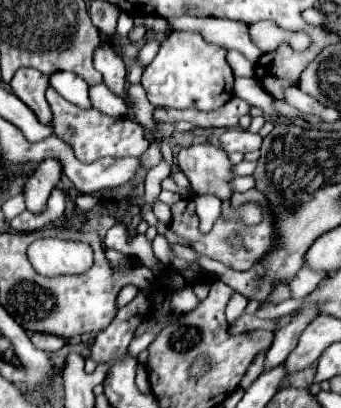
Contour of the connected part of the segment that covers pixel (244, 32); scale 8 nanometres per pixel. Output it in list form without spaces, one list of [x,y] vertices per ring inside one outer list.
[[[179,17],[169,19],[169,23],[179,31],[195,31],[201,33],[207,43],[235,49],[243,53],[249,61],[257,61],[261,57],[261,51],[255,47],[255,43],[249,37],[249,27],[245,23],[233,21],[233,19],[201,19],[201,17]]]

